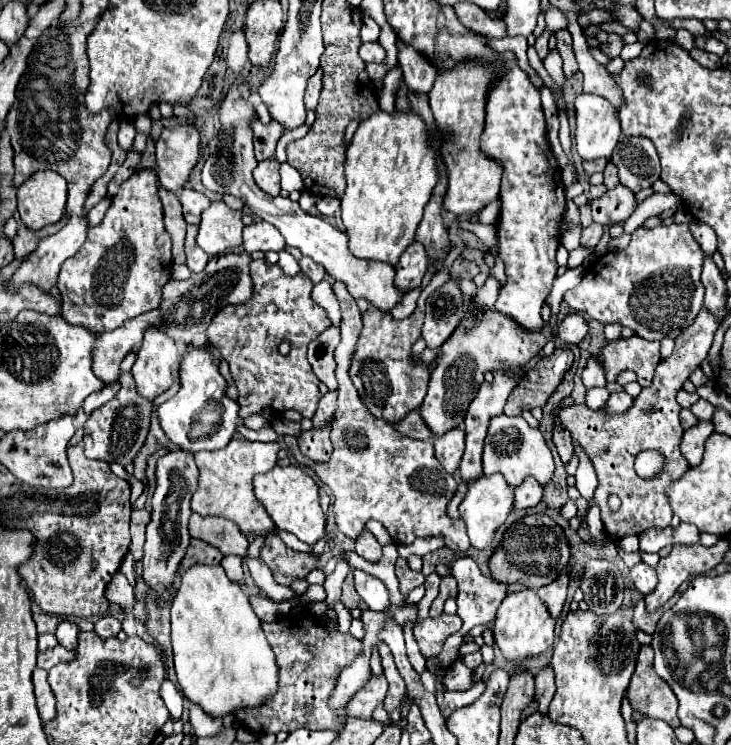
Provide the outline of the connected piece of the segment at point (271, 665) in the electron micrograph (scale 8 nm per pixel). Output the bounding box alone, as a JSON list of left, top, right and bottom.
[171,566,279,718]

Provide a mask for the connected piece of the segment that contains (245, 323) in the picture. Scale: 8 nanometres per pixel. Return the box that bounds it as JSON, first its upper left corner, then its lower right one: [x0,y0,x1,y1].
[205,260,331,420]

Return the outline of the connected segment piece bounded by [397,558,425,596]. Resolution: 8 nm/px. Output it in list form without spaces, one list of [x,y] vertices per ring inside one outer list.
[[[399,558],[397,560],[397,578],[399,578],[399,584],[401,584],[401,592],[403,596],[407,596],[413,588],[421,586],[425,582],[425,576],[421,572],[415,572],[407,566],[407,560]]]

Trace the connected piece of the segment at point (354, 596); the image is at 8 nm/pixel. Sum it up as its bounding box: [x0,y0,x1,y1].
[341,574,367,608]

